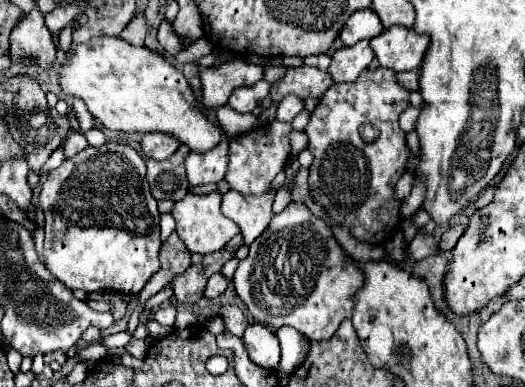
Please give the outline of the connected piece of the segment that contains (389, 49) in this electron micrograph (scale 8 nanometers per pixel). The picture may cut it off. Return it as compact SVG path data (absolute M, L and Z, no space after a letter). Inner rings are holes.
M389 27L369 43L381 67L399 73L419 69L429 45L429 35L419 35L407 27Z

